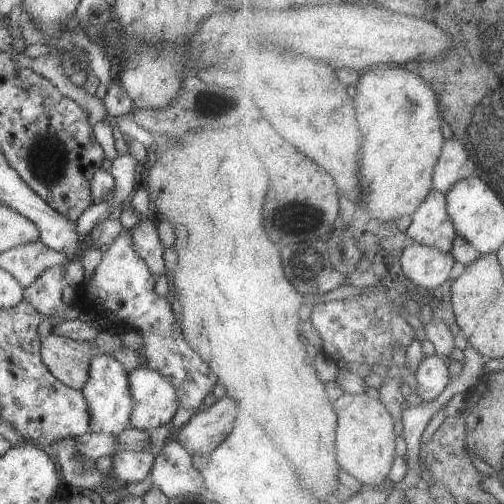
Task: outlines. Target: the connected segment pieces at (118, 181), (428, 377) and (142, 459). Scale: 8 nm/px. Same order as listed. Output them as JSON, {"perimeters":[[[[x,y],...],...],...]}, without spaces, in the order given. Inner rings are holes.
{"perimeters":[[[[130,152],[112,160],[110,174],[114,178],[113,194],[110,198],[114,207],[125,207],[138,185],[140,164]]],[[[436,354],[427,357],[422,362],[422,366],[420,366],[420,370],[416,375],[417,386],[415,393],[424,398],[424,404],[440,398],[450,388],[453,380],[450,374],[452,374],[450,366],[442,356]]],[[[128,450],[118,452],[111,458],[114,465],[111,472],[113,485],[130,485],[145,480],[156,460],[151,452]]]]}

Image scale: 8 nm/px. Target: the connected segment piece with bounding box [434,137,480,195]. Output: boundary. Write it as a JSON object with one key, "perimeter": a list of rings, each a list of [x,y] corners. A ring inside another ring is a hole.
{"perimeter":[[[454,137],[447,142],[436,170],[434,184],[436,191],[444,192],[446,195],[453,190],[458,182],[480,173],[466,144],[460,138]]]}

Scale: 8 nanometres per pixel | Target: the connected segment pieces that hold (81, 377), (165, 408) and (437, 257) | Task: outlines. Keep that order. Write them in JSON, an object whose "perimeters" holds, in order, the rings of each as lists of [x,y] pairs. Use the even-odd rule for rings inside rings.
{"perimeters":[[[[54,332],[44,336],[41,342],[42,362],[62,384],[82,391],[88,382],[88,364],[99,350],[95,342],[62,338]]],[[[137,366],[129,373],[128,382],[134,400],[130,427],[152,432],[170,424],[180,406],[174,384],[150,368]]],[[[419,243],[410,246],[402,256],[406,276],[426,289],[436,289],[446,284],[457,264],[453,252]]]]}

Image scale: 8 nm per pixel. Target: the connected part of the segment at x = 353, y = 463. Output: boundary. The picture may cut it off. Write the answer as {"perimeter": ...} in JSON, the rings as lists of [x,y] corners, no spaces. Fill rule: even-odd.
{"perimeter":[[[344,393],[334,404],[338,410],[340,422],[340,462],[342,466],[358,479],[364,487],[381,487],[393,473],[398,457],[399,435],[396,434],[396,420],[386,408],[386,404],[368,394]]]}

